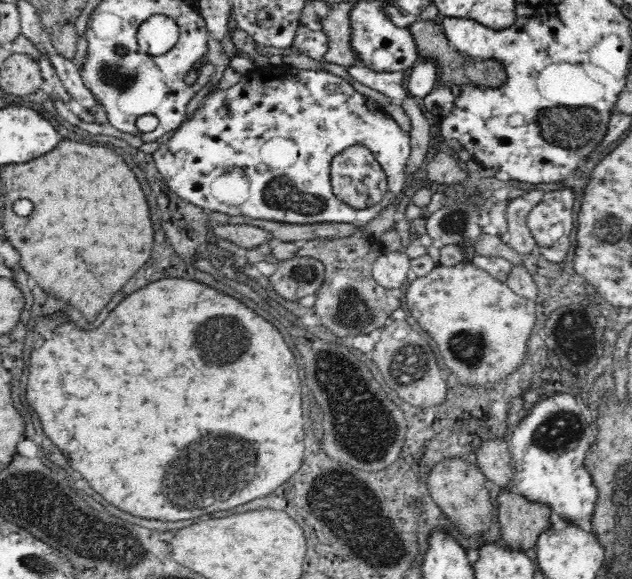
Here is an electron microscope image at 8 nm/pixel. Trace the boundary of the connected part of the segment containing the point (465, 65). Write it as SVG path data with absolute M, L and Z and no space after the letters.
M433 20L415 21L408 28L414 36L420 60L429 59L429 61L435 61L435 65L437 65L435 86L449 88L458 86L461 90L468 84L477 85L478 87L500 88L507 82L508 76L501 61L496 58L481 60L480 58L465 56L450 44L441 27L434 23Z

